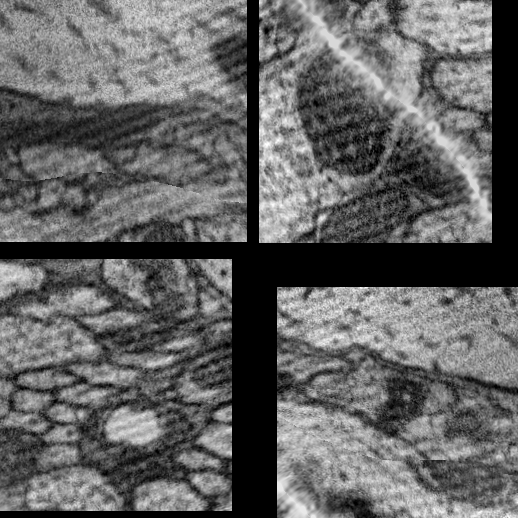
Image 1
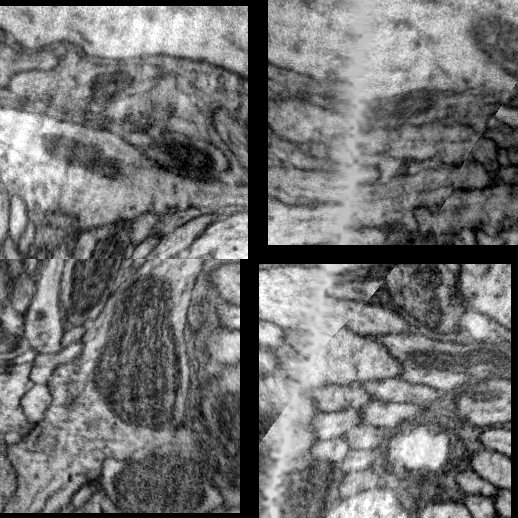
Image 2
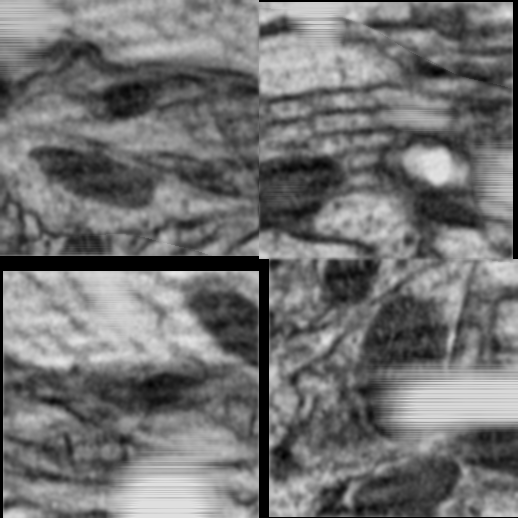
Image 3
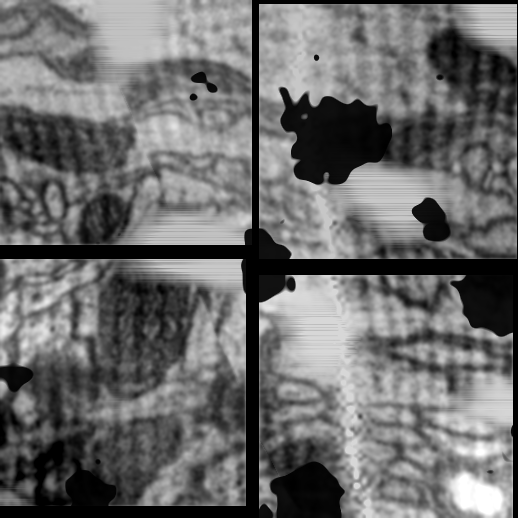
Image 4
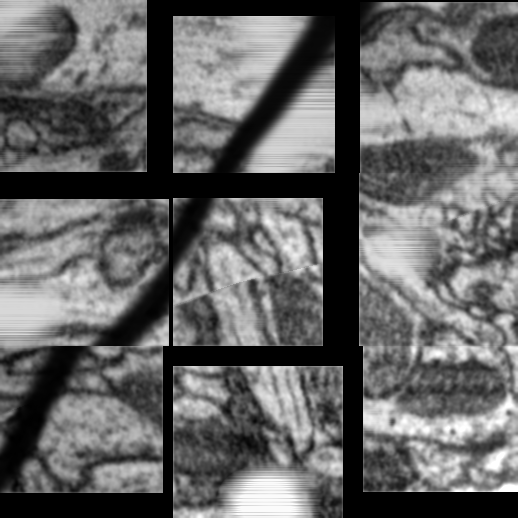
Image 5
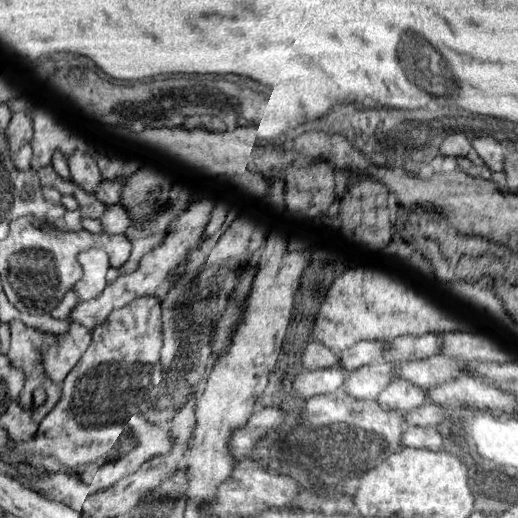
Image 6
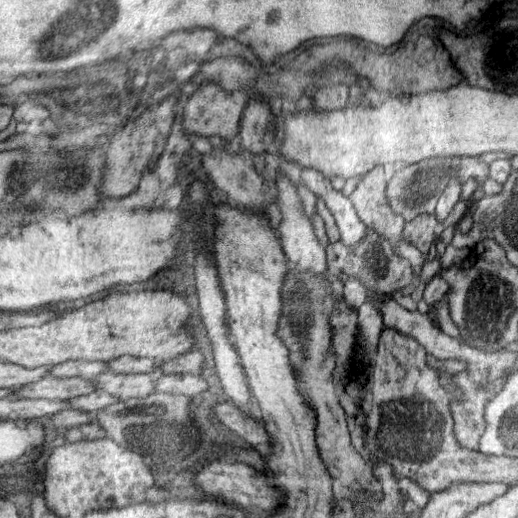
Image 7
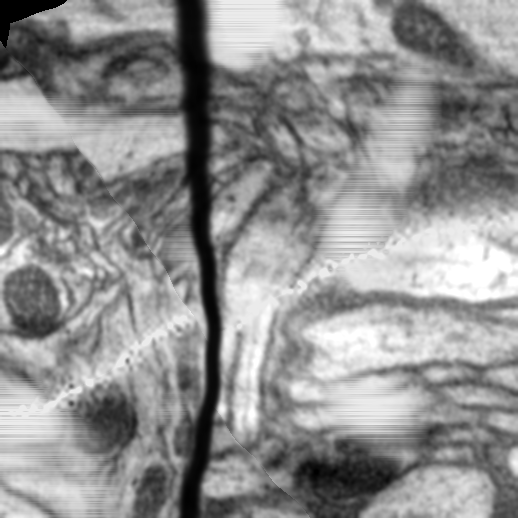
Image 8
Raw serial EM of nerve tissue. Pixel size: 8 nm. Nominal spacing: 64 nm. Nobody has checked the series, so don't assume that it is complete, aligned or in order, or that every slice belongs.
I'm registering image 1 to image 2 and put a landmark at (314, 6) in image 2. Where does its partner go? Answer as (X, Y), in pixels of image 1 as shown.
(64, 20)

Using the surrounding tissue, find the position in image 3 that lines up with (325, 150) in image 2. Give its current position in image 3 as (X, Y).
(69, 457)

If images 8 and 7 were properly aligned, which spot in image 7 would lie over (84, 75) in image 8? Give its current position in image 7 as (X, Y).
(455, 51)

